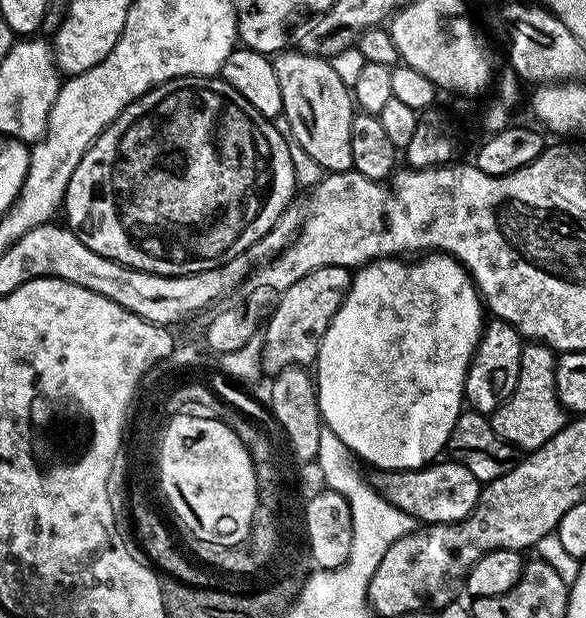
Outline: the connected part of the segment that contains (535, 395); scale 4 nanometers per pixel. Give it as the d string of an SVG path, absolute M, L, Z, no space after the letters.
M525 343L518 370L518 382L510 398L497 412L491 413L494 434L525 453L536 451L568 423L570 416L560 404L556 389L557 353L545 344Z

